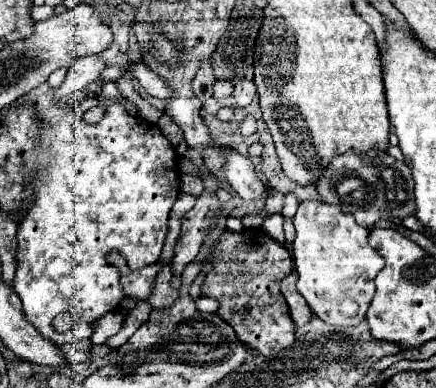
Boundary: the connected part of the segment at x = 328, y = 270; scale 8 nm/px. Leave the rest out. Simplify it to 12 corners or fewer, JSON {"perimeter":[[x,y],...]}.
{"perimeter":[[299,203],[299,293],[359,325],[385,265],[339,207]]}

